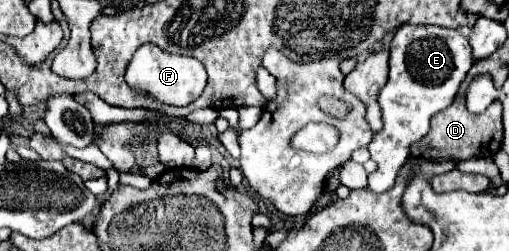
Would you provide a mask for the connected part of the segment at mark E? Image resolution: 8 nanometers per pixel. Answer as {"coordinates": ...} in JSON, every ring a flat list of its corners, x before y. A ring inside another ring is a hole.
{"coordinates":[[400,25,390,43,390,75,382,87,378,103,382,109,382,129,374,135,368,145,370,159,376,161,378,169,368,175,368,189,384,193,394,185,398,171,410,157,410,145,426,137,430,129,430,117,446,109,474,59,470,43,456,29,434,27,434,25]]}

